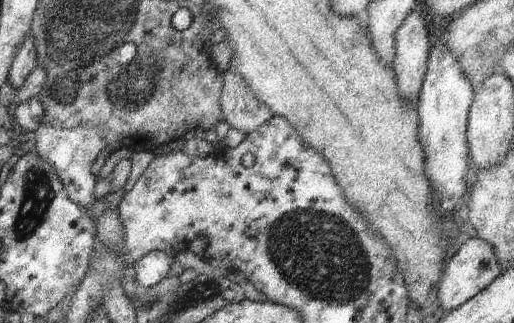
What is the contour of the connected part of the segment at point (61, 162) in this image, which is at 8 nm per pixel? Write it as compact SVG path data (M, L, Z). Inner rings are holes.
M46 122L41 123L40 127L36 131L36 152L42 159L45 159L48 163L52 164L52 167L56 170L60 181L64 184L67 189L68 197L78 205L81 205L84 209L87 209L89 218L93 221L95 227L99 222L99 216L94 212L94 203L96 203L96 198L94 197L94 185L96 185L96 176L92 174L91 168L96 161L96 157L100 155L102 147L106 147L106 141L100 137L101 129L92 129L92 124L88 125L78 125L77 128L55 128L46 124Z

